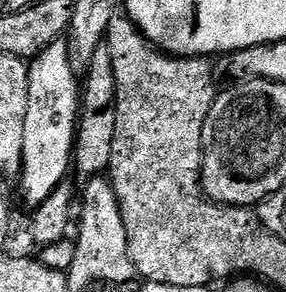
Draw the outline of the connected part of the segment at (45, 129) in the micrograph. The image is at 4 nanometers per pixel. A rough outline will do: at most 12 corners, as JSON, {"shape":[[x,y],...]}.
{"shape":[[68,40],[28,62],[21,193],[71,173],[82,82]]}

